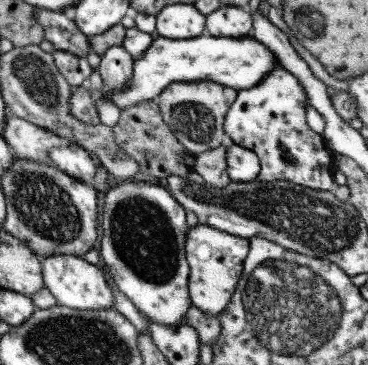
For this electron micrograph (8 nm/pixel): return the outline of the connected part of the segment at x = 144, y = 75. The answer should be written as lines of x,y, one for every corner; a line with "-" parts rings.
205,34
189,39
165,39
158,37
133,61
130,84
121,91
102,87
102,98
111,102
119,111
143,102
156,101
168,83
206,81
230,87
236,92
260,82
275,65
272,53
250,35
241,39
214,38

